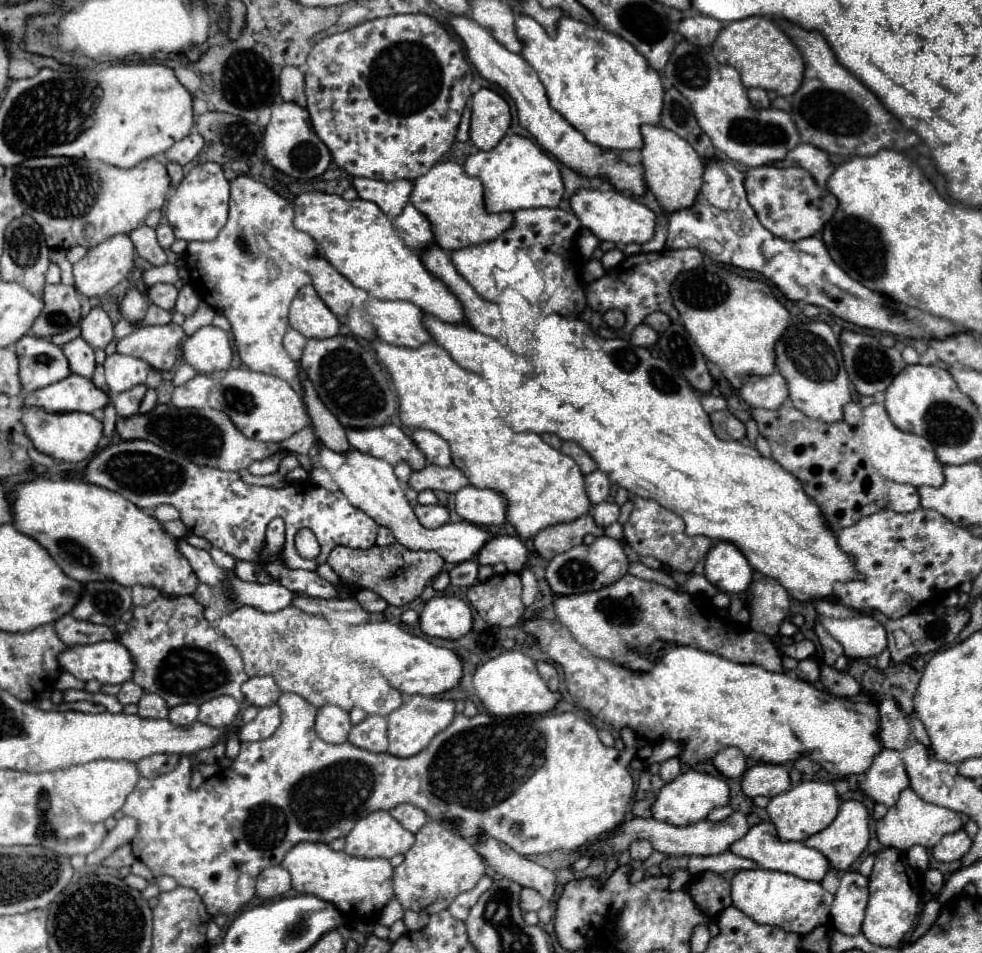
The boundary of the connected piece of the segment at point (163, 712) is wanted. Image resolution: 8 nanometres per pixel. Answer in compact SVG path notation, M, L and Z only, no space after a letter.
M144 692L140 702L138 702L138 716L140 718L166 718L168 716L168 704L158 696L158 694L152 694L152 692Z

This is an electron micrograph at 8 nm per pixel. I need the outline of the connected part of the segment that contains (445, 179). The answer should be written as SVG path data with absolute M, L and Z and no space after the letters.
M454 161L438 162L426 174L416 178L410 196L412 206L428 218L434 232L434 242L450 252L494 240L502 232L506 232L514 220L510 212L486 212L482 198L482 182L478 178L466 176L464 168Z

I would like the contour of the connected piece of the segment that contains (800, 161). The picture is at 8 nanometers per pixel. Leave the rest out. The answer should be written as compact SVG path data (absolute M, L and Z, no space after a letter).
M798 144L796 148L792 148L786 158L782 158L780 162L770 162L770 166L800 166L804 170L808 170L808 174L812 174L812 178L816 180L816 184L820 188L826 188L826 182L830 178L830 174L834 172L834 164L828 160L828 154L822 150L816 150L816 146L808 146L808 144Z

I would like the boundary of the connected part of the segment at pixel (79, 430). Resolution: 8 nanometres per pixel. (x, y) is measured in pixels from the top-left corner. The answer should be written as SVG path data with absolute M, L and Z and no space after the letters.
M22 408L22 424L26 426L26 434L34 442L36 450L64 462L82 462L86 458L92 458L102 438L102 422L84 412L48 414L42 408Z

